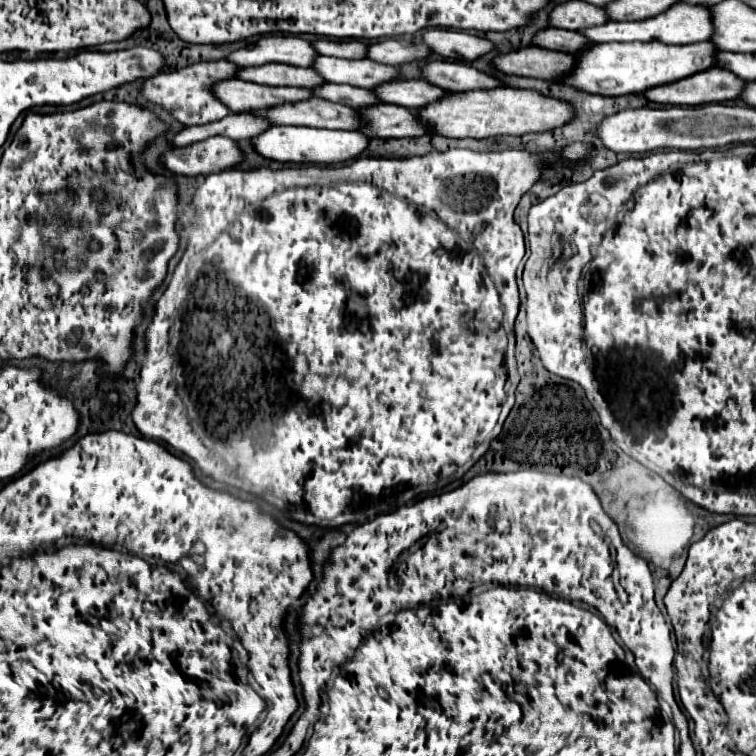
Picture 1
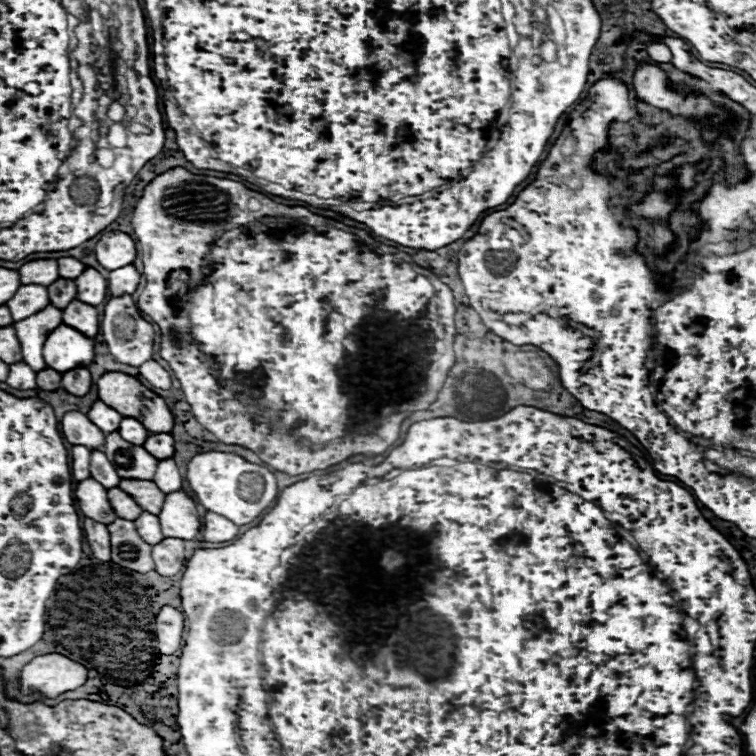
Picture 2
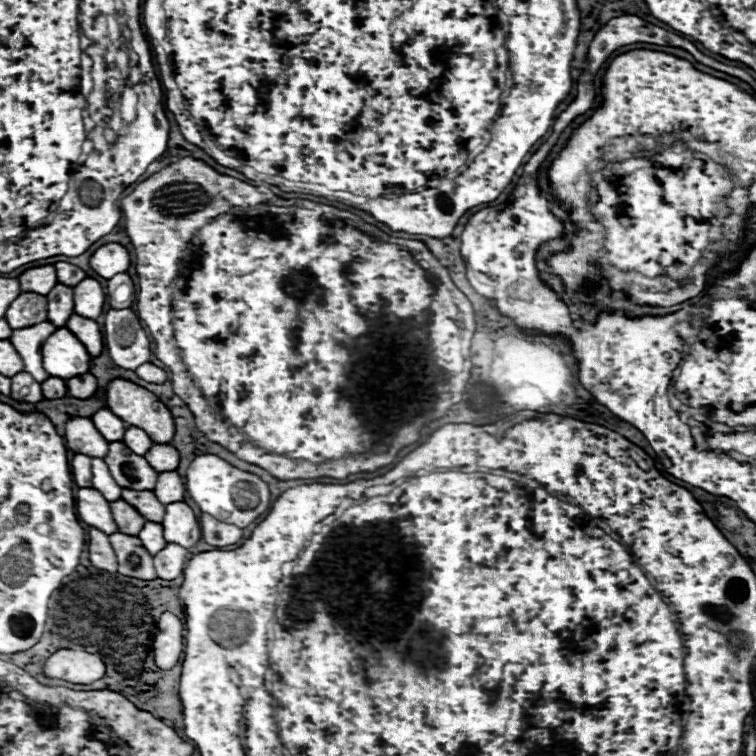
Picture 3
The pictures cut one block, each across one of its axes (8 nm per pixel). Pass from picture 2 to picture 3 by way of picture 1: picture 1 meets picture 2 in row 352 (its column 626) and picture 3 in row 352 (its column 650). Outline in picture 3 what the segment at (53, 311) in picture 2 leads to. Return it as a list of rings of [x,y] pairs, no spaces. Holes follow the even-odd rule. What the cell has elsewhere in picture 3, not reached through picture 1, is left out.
[[[40,322],[30,328],[14,330],[10,336],[12,346],[22,358],[24,372],[28,372],[36,382],[44,382],[48,378],[46,370],[42,368],[42,344],[50,334],[54,334],[56,328],[50,322]]]

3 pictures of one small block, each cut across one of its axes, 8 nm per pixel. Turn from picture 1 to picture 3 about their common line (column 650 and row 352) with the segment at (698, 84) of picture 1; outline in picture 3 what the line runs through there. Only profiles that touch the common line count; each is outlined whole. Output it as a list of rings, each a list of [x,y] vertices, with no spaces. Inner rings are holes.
[[[72,314],[66,322],[66,328],[86,346],[92,358],[96,358],[102,352],[104,342],[102,342],[102,332],[100,332],[98,322],[90,318],[78,318],[78,314]]]

